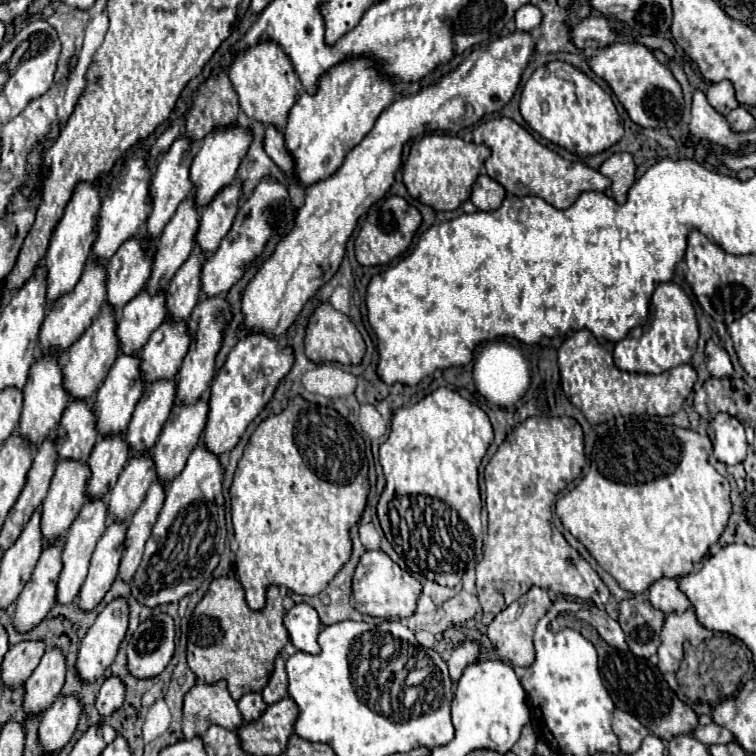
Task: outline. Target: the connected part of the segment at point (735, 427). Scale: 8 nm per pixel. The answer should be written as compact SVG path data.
M718 414L712 420L714 428L714 454L722 464L740 464L746 460L746 436L744 436L744 426L728 416L728 414Z

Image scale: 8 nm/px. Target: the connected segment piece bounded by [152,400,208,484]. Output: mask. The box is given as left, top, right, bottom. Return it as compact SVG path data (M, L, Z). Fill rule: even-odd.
M198 400L196 404L190 406L182 406L176 404L160 432L160 438L156 442L156 446L152 448L152 460L156 466L156 480L160 480L162 484L168 484L170 480L174 480L180 474L180 468L184 468L186 460L188 460L188 452L192 452L192 448L196 448L196 444L200 442L204 424L206 424L206 414L208 414L208 404L206 400Z

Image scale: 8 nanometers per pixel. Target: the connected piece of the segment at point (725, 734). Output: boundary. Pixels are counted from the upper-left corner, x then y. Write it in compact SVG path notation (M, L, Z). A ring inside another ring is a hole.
M714 722L708 724L708 726L698 726L698 728L692 732L692 736L696 736L696 740L700 740L700 742L706 744L706 746L732 742L732 734L730 734L726 728L714 724Z

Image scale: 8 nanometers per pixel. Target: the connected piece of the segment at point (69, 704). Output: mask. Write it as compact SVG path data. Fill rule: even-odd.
M58 696L56 702L42 714L38 728L38 744L42 752L60 752L72 738L82 706L72 696Z

